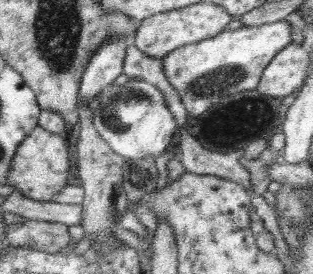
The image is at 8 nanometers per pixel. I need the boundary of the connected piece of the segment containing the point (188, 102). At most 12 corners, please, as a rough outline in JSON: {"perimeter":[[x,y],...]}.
{"perimeter":[[287,20],[223,30],[161,58],[189,116],[257,89]]}

